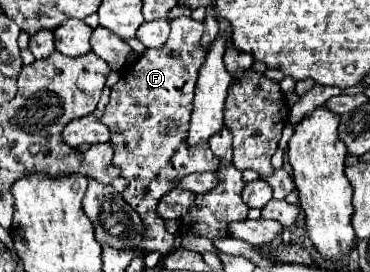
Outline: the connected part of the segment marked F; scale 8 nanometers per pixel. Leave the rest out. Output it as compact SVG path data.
M178 16L170 18L170 36L164 46L150 48L140 58L124 68L120 72L120 80L112 86L110 102L104 110L102 122L110 128L110 144L114 148L114 166L122 170L122 178L128 180L126 190L122 192L122 198L138 210L144 226L146 226L146 238L142 238L142 246L138 246L140 252L160 252L166 256L174 248L174 236L168 234L164 226L164 218L158 218L156 206L164 194L174 190L174 182L178 178L184 178L186 174L194 172L216 172L220 168L220 158L216 158L208 146L208 142L200 142L198 146L186 146L186 134L190 128L190 114L192 114L192 102L194 102L194 86L198 78L198 68L204 62L206 48L200 44L204 24L196 22L190 16Z

